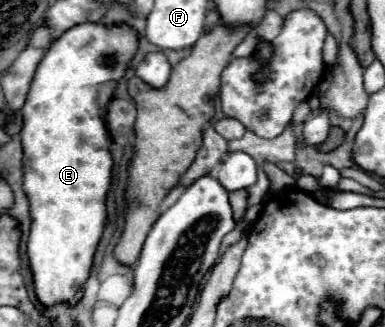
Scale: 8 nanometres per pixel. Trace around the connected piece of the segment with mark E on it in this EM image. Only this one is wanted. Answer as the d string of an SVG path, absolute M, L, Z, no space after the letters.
M84 22L66 30L40 60L30 84L30 92L20 110L24 118L24 126L20 130L20 142L24 150L22 188L30 202L32 218L26 254L32 272L32 286L42 306L68 302L90 276L92 260L108 218L106 194L112 184L112 156L108 150L110 136L98 101L110 101L113 98L116 80L124 76L136 50L138 36L128 26L102 26Z

